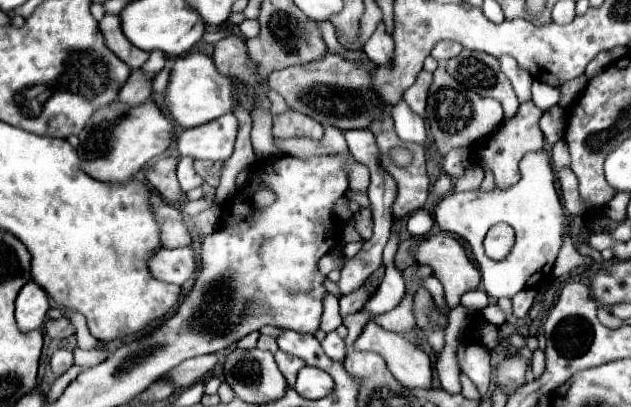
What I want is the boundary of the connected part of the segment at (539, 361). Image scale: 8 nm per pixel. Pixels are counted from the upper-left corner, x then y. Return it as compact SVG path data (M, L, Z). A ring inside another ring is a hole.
M536 350L536 352L534 352L530 366L532 366L532 372L534 372L536 378L544 372L544 368L546 368L546 358L544 358L544 352L542 352L542 350Z

